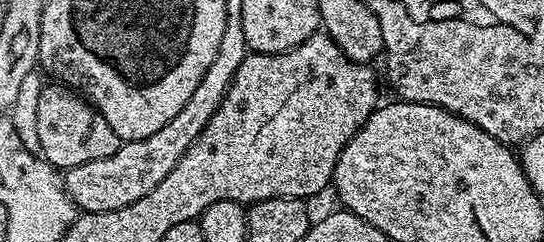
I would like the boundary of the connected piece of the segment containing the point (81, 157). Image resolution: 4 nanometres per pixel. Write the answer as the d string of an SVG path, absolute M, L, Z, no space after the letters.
M61 84L43 85L40 104L36 107L36 129L40 135L41 157L62 172L90 160L112 156L123 144L116 132L112 132L108 120L87 99Z

